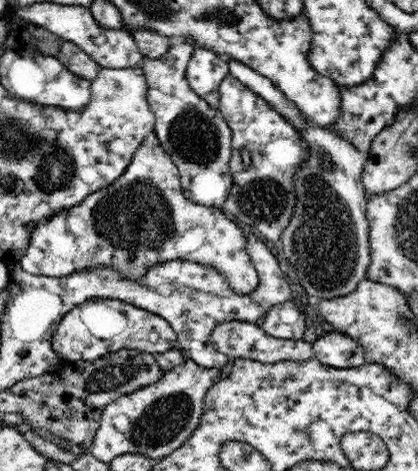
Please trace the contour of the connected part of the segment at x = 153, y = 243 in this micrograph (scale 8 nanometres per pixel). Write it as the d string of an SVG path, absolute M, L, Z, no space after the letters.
M151 131L128 168L112 185L86 197L82 206L74 205L74 210L66 210L62 218L46 222L46 226L34 234L34 246L30 246L30 254L24 254L18 263L26 272L43 278L68 277L86 270L112 268L122 280L140 281L152 266L168 261L192 261L218 269L235 293L245 295L253 293L259 283L258 271L248 253L248 238L245 236L241 227L228 219L220 209L194 204L184 196L172 156L162 147L156 131Z

